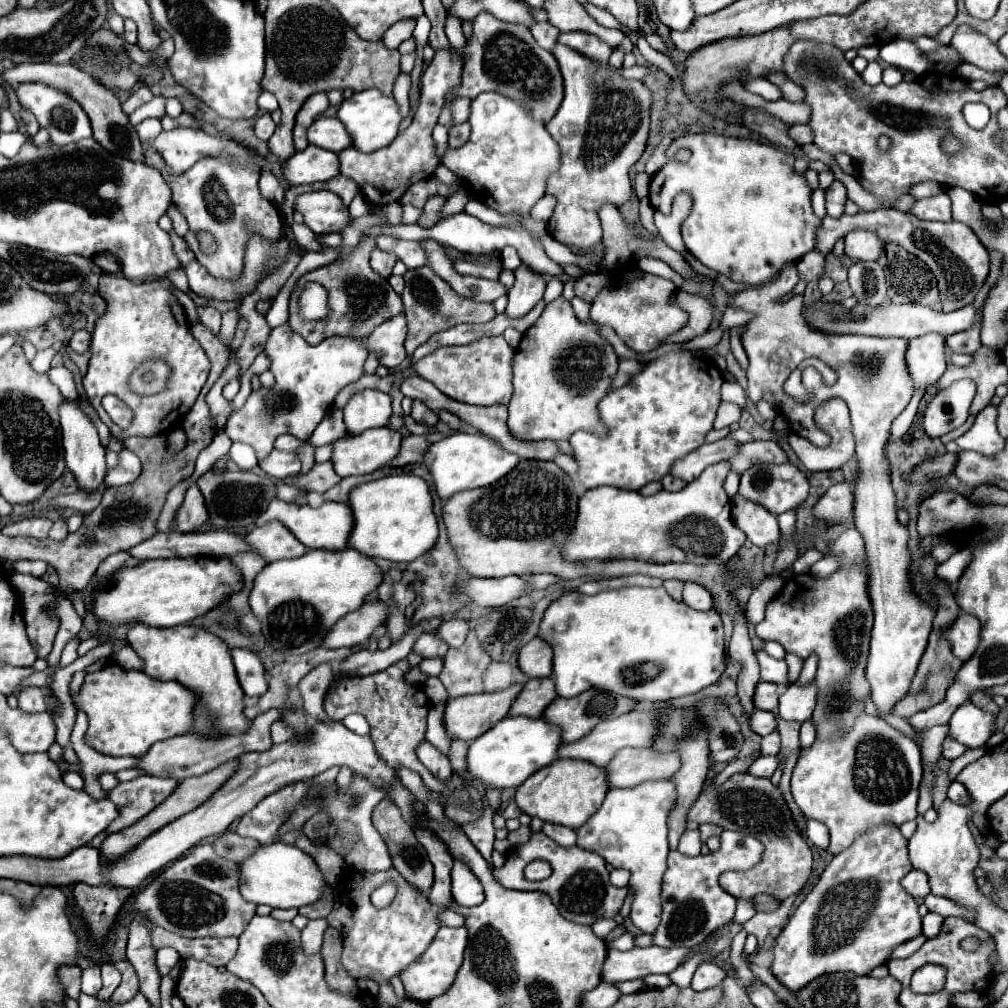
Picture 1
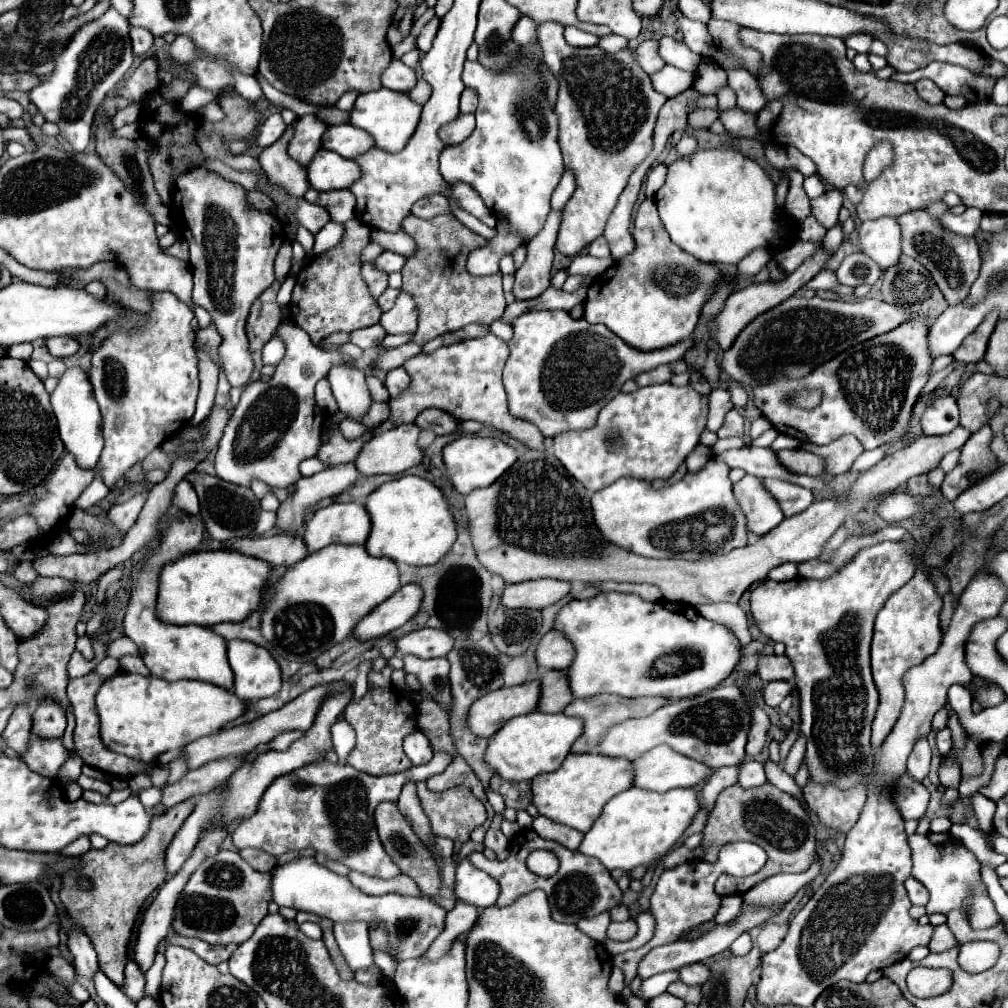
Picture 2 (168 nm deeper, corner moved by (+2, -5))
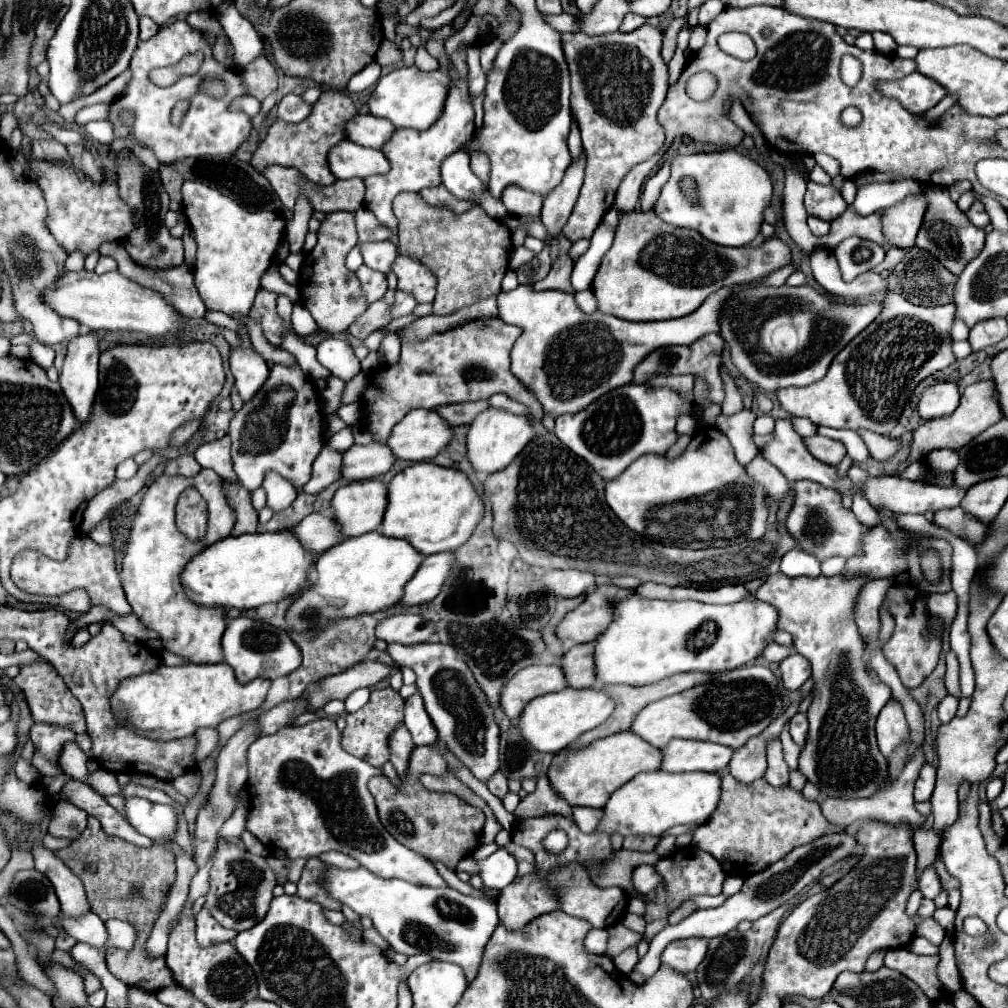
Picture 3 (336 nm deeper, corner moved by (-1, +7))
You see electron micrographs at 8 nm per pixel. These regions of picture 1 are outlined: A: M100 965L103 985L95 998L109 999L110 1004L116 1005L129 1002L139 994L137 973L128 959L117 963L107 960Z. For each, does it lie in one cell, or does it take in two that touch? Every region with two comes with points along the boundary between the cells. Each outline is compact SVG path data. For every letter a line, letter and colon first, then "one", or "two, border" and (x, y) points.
A: two, border (117, 963), (116, 967), (121, 974), (121, 981), (109, 996), (109, 999)

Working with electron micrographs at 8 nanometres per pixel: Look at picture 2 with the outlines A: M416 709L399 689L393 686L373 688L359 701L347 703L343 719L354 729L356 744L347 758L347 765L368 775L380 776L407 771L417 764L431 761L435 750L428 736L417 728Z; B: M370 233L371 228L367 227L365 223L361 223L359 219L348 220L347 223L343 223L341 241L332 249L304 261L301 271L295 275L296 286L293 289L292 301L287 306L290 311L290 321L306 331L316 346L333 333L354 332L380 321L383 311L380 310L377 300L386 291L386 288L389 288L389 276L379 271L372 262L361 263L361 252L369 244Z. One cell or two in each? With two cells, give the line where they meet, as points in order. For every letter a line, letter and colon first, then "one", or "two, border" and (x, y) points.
A: two, border (417, 728), (402, 740), (402, 750), (413, 764)
B: two, border (361, 263), (361, 279), (367, 287), (367, 291), (376, 300)

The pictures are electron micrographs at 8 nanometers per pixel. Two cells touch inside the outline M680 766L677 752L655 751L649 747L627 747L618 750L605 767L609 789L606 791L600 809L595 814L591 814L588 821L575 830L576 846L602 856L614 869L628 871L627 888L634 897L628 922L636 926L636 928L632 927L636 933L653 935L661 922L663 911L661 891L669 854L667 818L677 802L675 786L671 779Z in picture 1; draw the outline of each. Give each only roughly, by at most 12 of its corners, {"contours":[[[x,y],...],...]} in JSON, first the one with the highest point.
{"contours":[[[627,747],[605,770],[609,788],[672,779],[677,752]],[[671,779],[609,788],[576,846],[628,871],[628,922],[663,911]]]}

